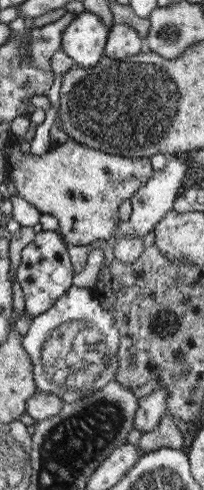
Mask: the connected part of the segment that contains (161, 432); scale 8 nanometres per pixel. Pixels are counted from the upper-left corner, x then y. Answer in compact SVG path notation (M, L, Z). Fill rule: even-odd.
M165 415L165 417L161 417L159 425L153 431L141 435L139 449L141 449L143 455L145 453L153 453L157 449L175 449L175 451L181 451L183 449L183 441L185 441L185 437L175 427L173 417Z

